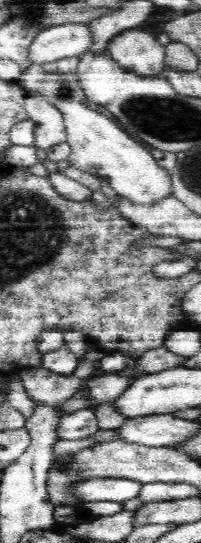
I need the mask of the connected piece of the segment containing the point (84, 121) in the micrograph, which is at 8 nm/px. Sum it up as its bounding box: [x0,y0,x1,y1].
[37,73,174,204]

